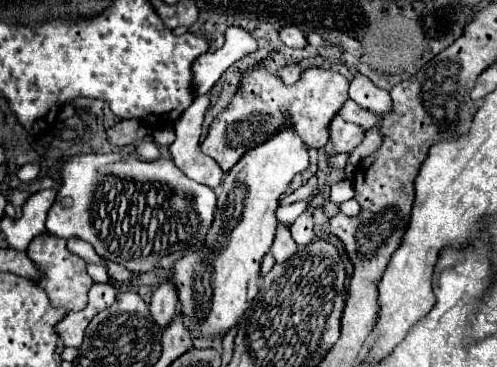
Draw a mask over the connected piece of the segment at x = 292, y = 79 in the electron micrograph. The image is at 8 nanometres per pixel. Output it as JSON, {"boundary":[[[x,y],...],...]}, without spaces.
{"boundary":[[[287,64],[279,70],[279,78],[287,84],[295,84],[301,78],[301,72],[303,72],[301,64]]]}

